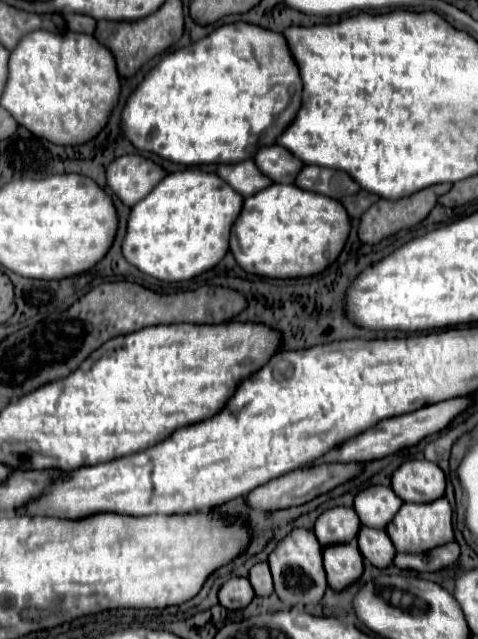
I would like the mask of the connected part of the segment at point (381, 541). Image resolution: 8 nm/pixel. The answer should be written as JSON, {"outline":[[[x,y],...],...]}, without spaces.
{"outline":[[[361,527],[359,531],[359,537],[357,537],[357,543],[359,543],[359,551],[361,555],[371,563],[375,565],[377,569],[385,569],[393,563],[395,559],[395,547],[389,539],[389,535],[385,535],[385,531],[379,531],[379,529],[369,529],[369,527]]]}

